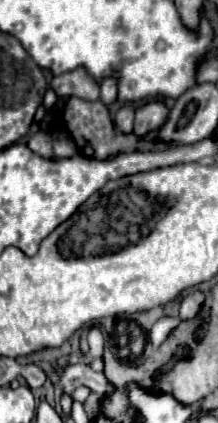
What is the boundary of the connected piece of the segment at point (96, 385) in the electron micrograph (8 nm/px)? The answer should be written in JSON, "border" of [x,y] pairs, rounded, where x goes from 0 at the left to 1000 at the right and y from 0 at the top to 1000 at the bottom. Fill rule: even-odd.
{"border":[[[358,856],[339,865],[294,865],[266,875],[266,913],[294,931],[330,936],[330,927],[358,913],[404,913],[422,927],[477,927],[477,931],[514,931],[532,927],[532,913],[514,913],[477,884],[431,879],[413,865]]]}

